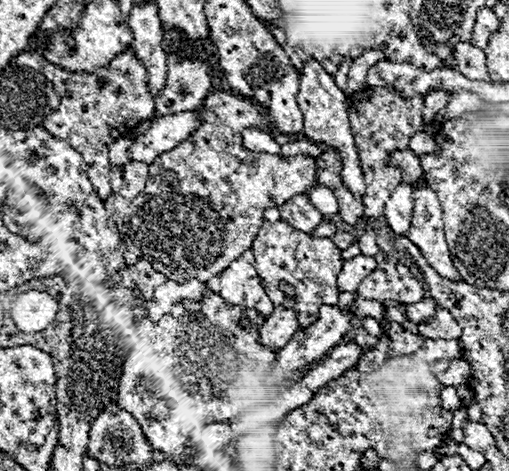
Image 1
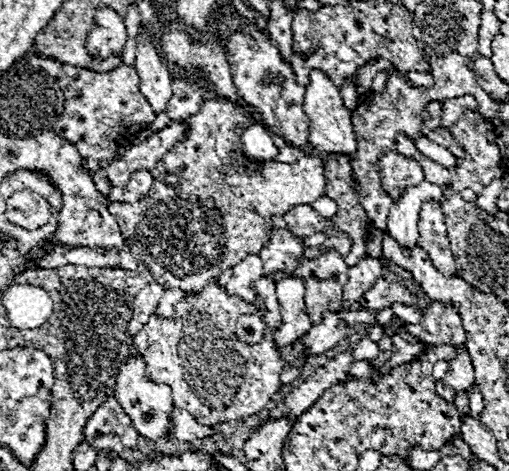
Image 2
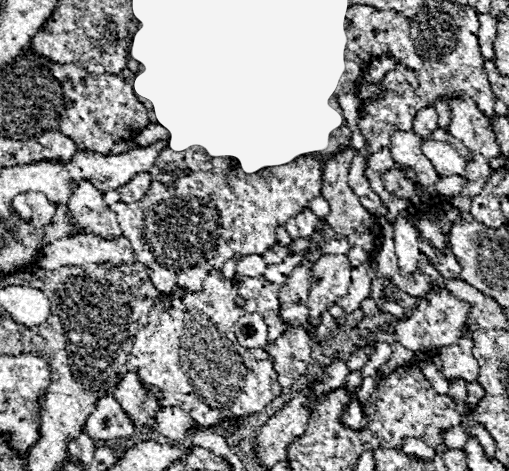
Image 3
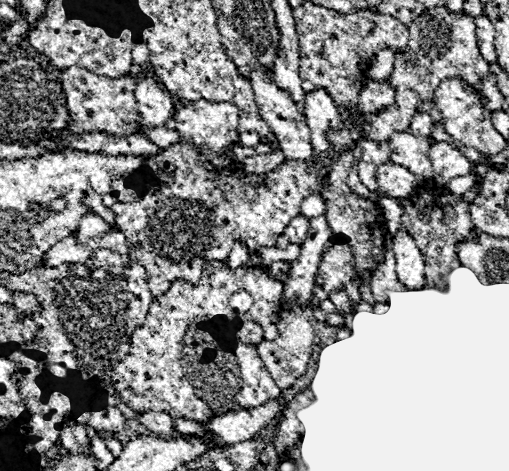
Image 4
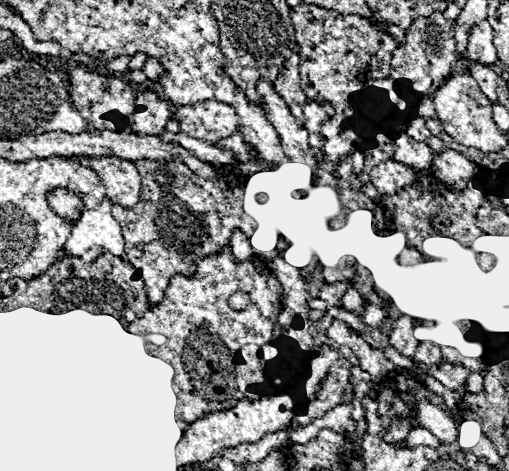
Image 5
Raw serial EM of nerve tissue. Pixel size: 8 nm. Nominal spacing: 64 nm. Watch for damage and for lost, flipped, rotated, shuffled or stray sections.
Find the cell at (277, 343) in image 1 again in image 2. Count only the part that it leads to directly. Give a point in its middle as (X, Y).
(291, 293)

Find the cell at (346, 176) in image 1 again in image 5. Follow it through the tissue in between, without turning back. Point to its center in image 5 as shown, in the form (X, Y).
(315, 114)

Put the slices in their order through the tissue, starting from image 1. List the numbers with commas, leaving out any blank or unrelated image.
1, 2, 3, 4, 5

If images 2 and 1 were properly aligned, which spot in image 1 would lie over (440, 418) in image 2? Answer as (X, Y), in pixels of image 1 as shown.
(436, 413)

